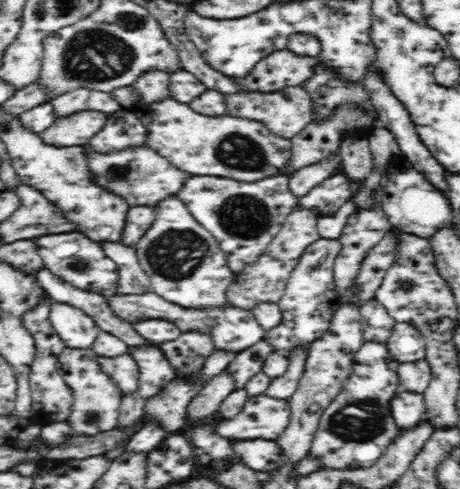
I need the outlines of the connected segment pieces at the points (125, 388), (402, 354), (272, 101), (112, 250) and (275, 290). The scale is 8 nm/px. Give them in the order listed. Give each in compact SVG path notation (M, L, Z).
M130 353L114 358L98 356L102 372L116 382L123 394L137 392L139 385L140 369Z
M409 322L395 323L394 332L385 343L392 358L400 363L422 360L427 351L426 339Z
M288 86L268 93L246 91L244 94L224 94L224 101L228 102L228 116L244 116L260 122L274 135L290 140L313 122L313 101L301 86Z
M99 242L104 254L114 260L119 268L119 282L115 288L115 294L140 294L150 292L149 276L140 266L135 247L114 242Z
M296 205L286 216L282 230L274 236L263 253L242 271L233 274L233 281L225 292L228 304L251 311L261 302L277 303L284 294L291 272L297 267L300 255L308 245L321 238L317 230L317 218L318 214L314 210Z

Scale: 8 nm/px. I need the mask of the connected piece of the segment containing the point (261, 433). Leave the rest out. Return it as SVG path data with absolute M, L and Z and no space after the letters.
M262 393L249 397L236 416L215 422L215 431L234 442L254 439L275 441L288 426L290 415L287 400Z

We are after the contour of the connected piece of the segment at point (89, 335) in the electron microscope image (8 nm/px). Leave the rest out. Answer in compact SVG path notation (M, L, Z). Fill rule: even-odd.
M52 301L49 321L66 347L91 348L101 329L95 320L71 304Z

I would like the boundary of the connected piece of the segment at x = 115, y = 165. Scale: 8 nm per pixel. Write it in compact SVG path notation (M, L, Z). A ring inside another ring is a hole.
M89 144L84 145L88 152L88 171L94 181L108 192L121 196L131 207L155 206L169 196L176 195L183 187L184 181L192 175L168 163L168 160L154 152L150 147L128 147L110 154L94 151Z

